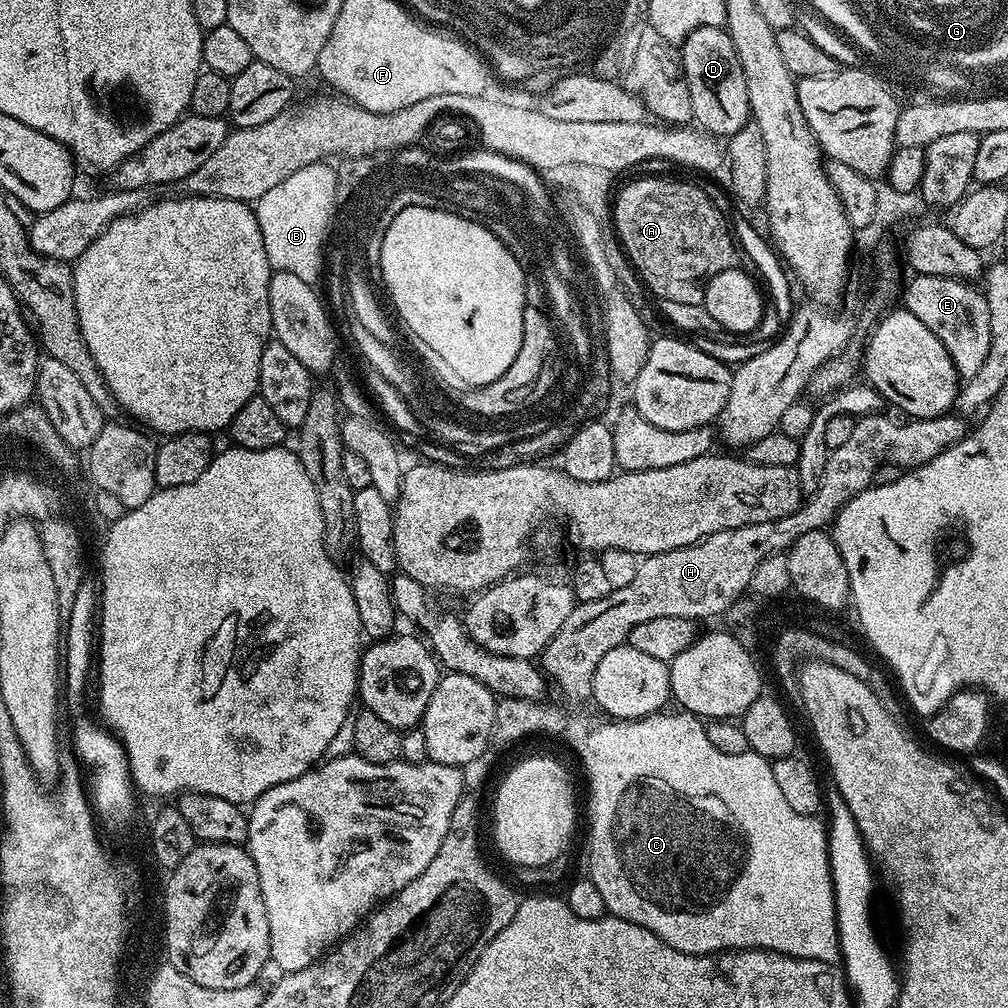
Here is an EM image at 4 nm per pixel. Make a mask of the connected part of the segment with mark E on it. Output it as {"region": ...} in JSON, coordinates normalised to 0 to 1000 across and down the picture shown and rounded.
{"region":[[[909,272],[904,276],[906,278],[897,286],[896,305],[937,340],[953,374],[968,371],[978,358],[982,344],[982,308],[977,291],[963,281],[938,274]]]}

